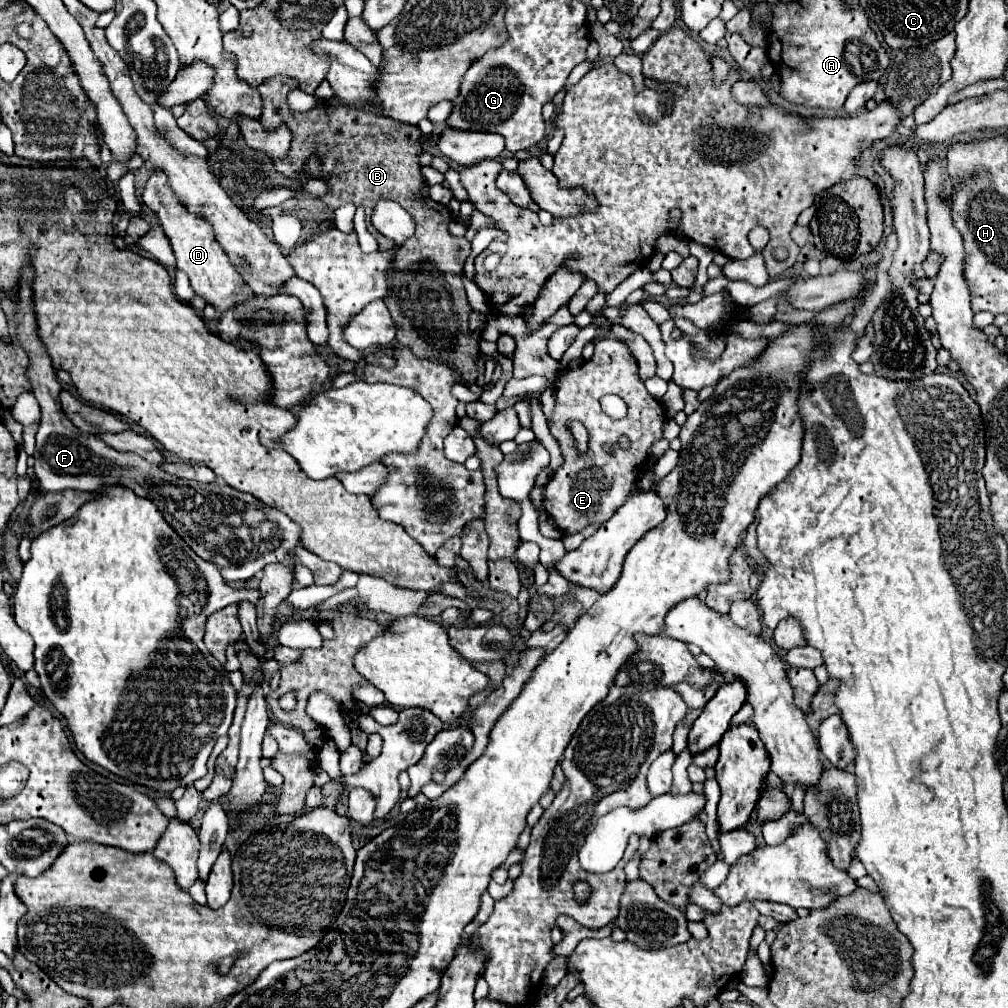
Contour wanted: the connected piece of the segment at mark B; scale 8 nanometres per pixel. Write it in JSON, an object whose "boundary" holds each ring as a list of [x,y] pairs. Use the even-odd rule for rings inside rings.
{"boundary":[[[273,76],[259,86],[263,96],[261,122],[267,130],[277,128],[279,122],[287,122],[293,132],[291,152],[285,160],[273,162],[275,168],[283,176],[301,184],[307,180],[301,166],[313,152],[317,152],[323,160],[323,180],[331,186],[331,192],[323,198],[323,202],[331,208],[339,208],[347,202],[365,206],[367,230],[377,238],[381,250],[393,248],[395,244],[371,224],[377,202],[395,200],[411,214],[415,220],[415,234],[403,242],[395,256],[395,266],[389,270],[389,294],[385,296],[385,304],[397,328],[397,342],[411,348],[419,358],[427,358],[435,364],[447,364],[459,372],[465,382],[475,382],[475,358],[479,354],[481,330],[469,330],[469,316],[473,314],[473,308],[467,300],[461,272],[463,262],[471,252],[471,244],[449,232],[449,220],[453,220],[451,210],[431,200],[427,194],[427,184],[419,174],[417,162],[417,154],[421,152],[421,130],[355,106],[335,108],[325,100],[319,100],[309,112],[289,112],[287,92],[295,86],[297,80],[289,76]]]}

